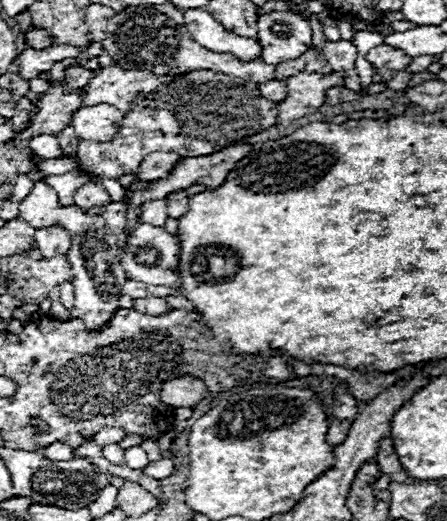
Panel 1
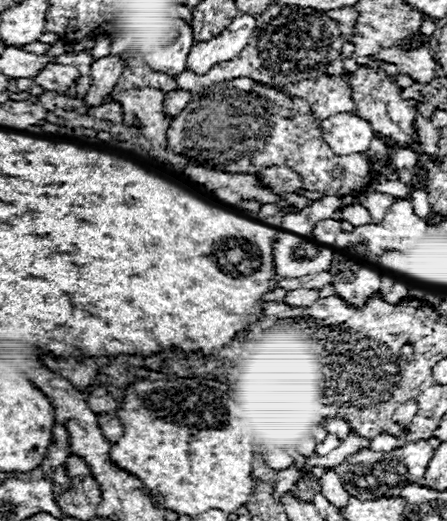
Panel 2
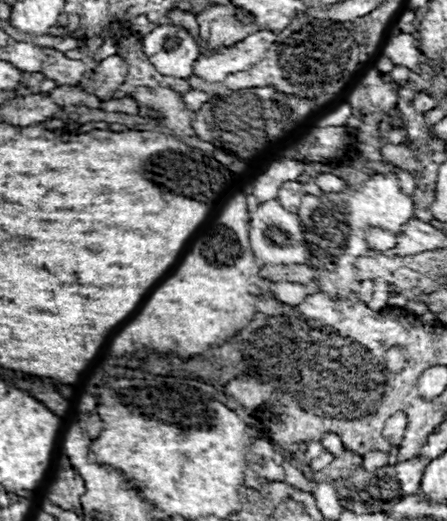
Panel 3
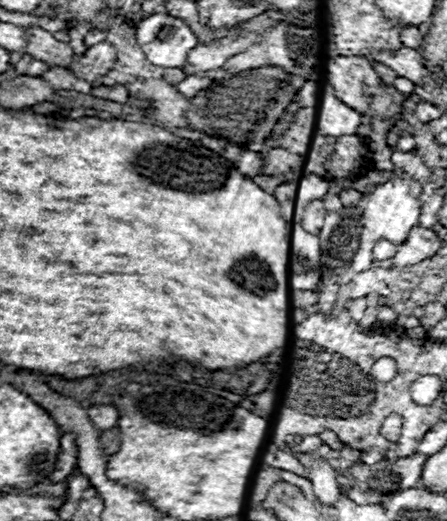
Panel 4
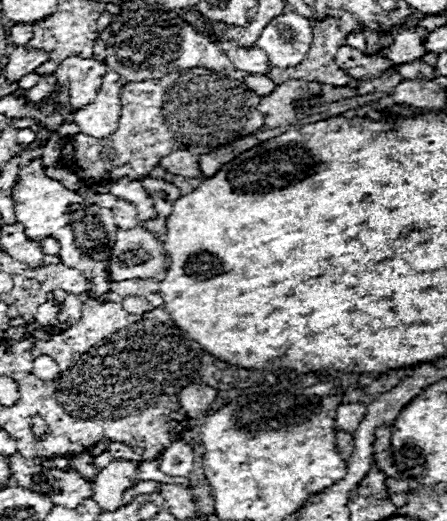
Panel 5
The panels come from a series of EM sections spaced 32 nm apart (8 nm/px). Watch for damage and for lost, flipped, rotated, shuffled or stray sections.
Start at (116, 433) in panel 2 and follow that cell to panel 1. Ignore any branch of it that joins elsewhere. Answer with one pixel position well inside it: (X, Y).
(338, 428)

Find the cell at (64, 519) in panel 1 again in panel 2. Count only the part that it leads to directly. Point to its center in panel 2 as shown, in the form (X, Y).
(379, 520)

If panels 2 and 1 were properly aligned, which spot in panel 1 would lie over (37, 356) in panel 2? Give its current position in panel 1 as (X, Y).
(406, 373)

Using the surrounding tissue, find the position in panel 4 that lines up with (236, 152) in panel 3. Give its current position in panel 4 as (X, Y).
(228, 138)

